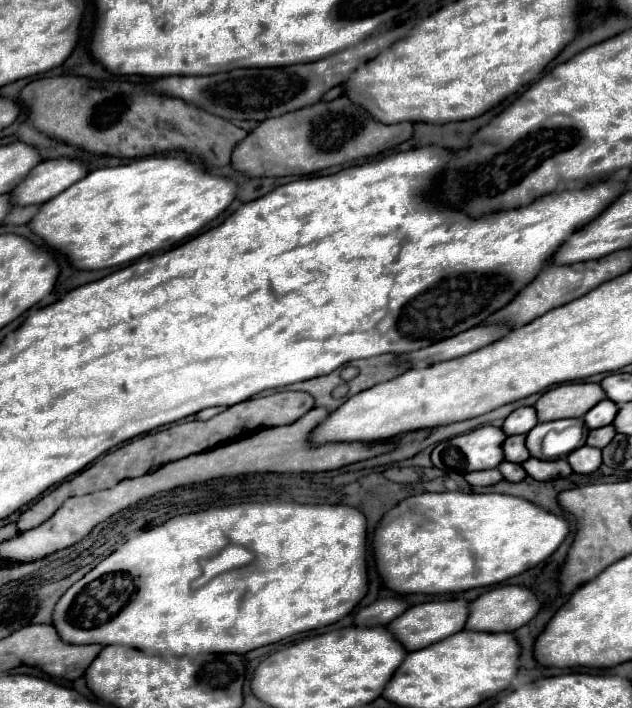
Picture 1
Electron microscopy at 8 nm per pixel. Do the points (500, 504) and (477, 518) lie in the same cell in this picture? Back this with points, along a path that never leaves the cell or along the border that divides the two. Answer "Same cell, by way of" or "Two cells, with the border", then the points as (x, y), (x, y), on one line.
Same cell, by way of (489, 516)

